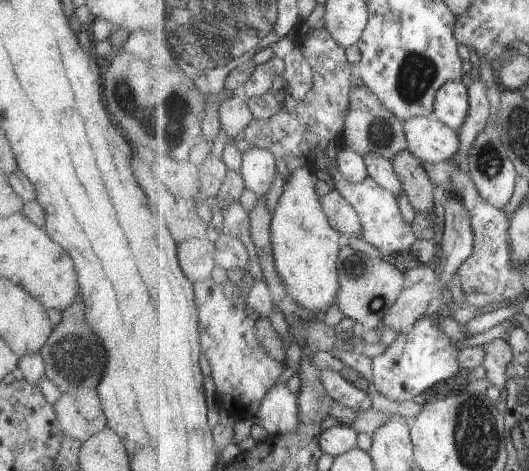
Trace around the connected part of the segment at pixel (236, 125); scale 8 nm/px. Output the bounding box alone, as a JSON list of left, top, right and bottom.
[219,91,254,140]

